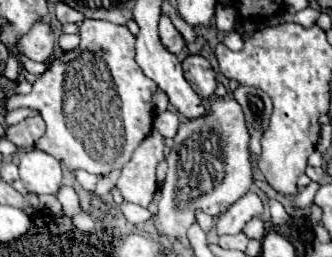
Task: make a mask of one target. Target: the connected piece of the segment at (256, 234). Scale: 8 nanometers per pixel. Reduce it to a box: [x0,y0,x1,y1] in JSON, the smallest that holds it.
[242,218,266,240]

